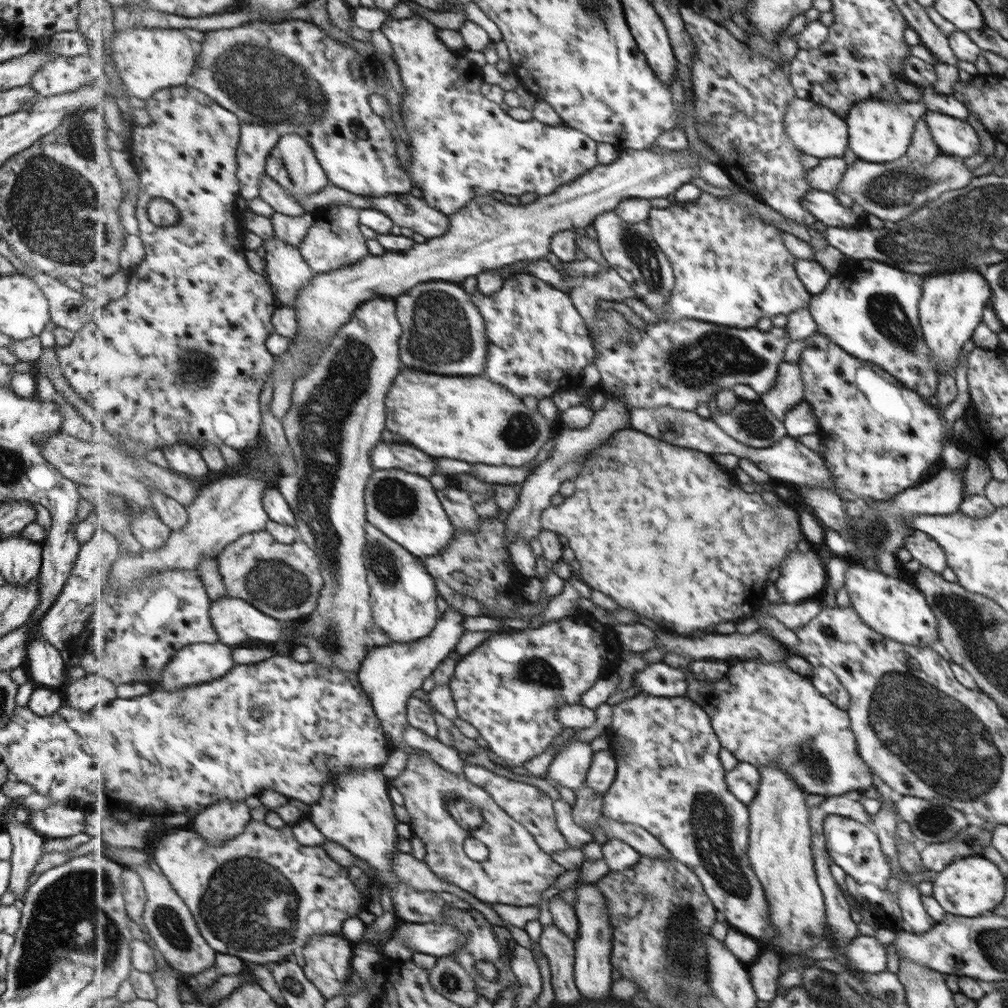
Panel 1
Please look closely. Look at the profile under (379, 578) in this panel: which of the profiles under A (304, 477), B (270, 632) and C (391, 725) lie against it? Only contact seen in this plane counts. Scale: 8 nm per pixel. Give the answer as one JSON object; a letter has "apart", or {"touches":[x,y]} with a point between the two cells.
{"A":{"touches":[367,574]},"B":"apart","C":{"touches":[423,637]}}

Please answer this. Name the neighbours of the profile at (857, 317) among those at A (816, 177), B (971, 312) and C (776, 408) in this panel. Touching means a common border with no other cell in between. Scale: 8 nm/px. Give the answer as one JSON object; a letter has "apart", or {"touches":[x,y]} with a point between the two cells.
{"A":"apart","B":{"touches":[929,350]},"C":"apart"}

